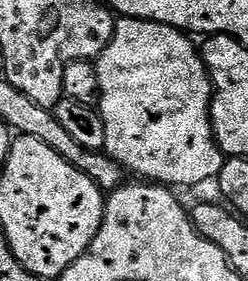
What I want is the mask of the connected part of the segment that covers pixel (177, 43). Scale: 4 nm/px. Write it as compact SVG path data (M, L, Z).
M121 17L113 26L113 38L111 43L101 56L96 58L95 64L99 75L99 87L101 88L101 118L103 128L107 131L104 152L108 153L111 159L115 159L130 174L138 173L138 178L144 179L149 183L156 183L166 187L178 187L177 185L201 185L204 181L212 182L219 175L223 163L227 160L224 153L217 145L217 136L213 134L213 82L209 79L209 71L205 67L205 61L201 58L198 46L192 45L190 38L181 30L155 23L154 21L144 21L138 17Z

